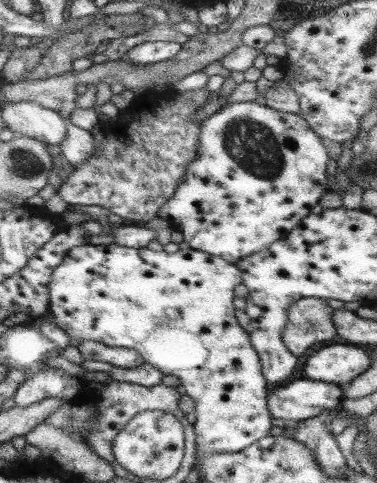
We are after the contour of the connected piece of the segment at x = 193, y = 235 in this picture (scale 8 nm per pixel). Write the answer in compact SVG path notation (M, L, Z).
M253 102L228 103L219 111L212 112L210 117L201 121L200 133L198 134L198 148L196 148L196 157L186 166L186 174L183 180L178 183L172 196L168 197L156 211L156 216L164 221L168 221L172 230L180 231L182 241L188 243L191 249L206 253L215 257L220 257L223 261L230 264L236 264L240 259L249 257L252 253L257 253L258 249L264 249L272 241L278 241L286 234L302 217L310 214L310 209L318 203L318 199L323 193L326 193L326 175L325 165L328 161L327 149L323 139L318 137L312 129L302 120L302 117L292 113L283 113L274 111L270 107L257 105Z

